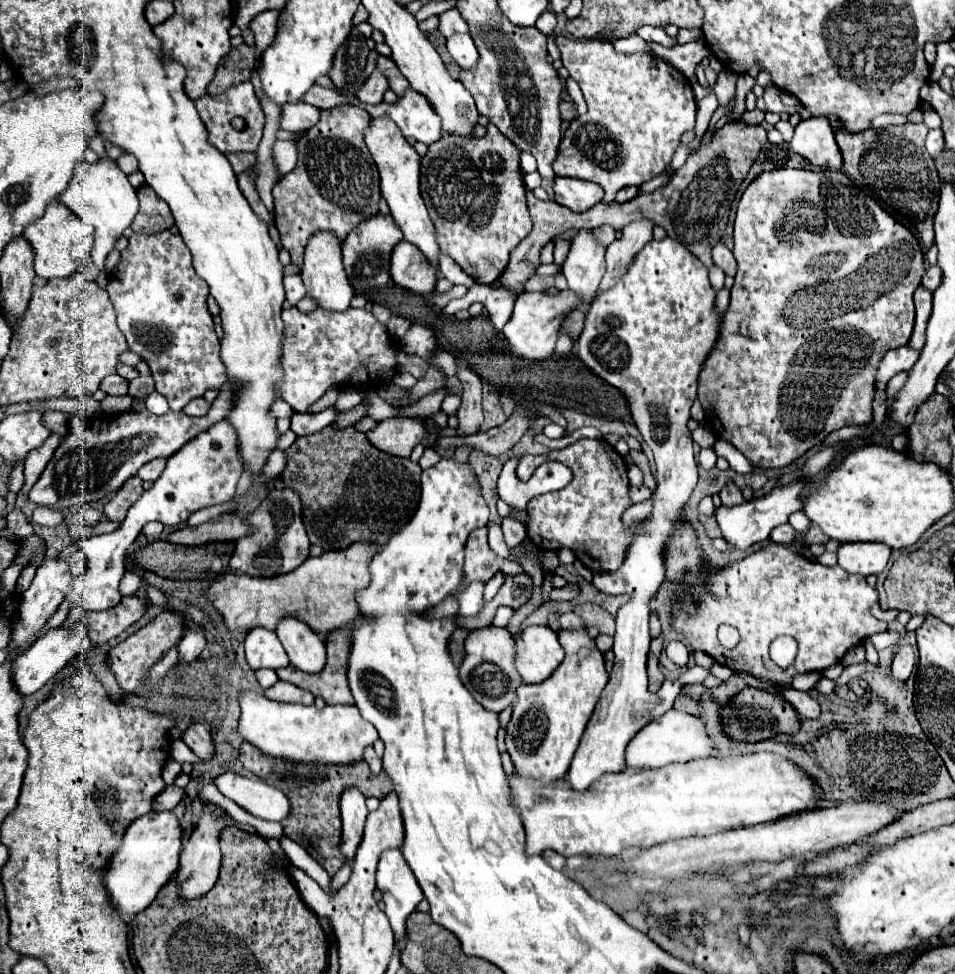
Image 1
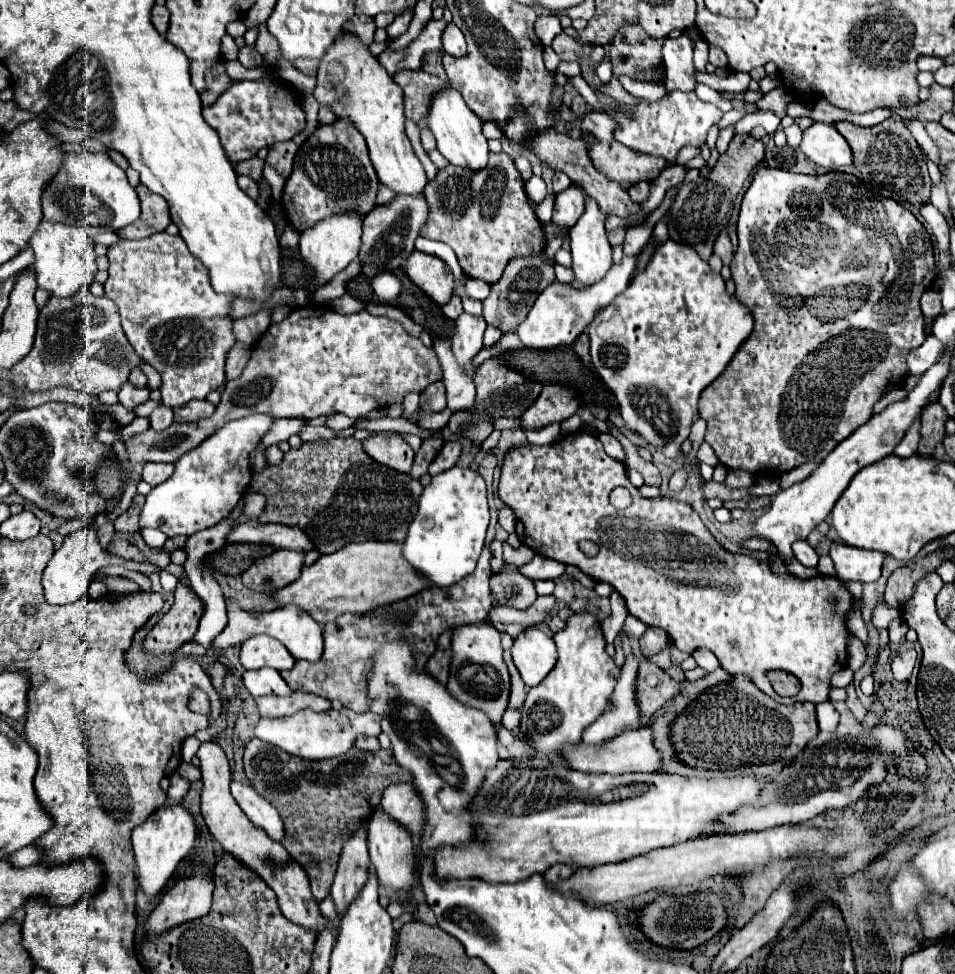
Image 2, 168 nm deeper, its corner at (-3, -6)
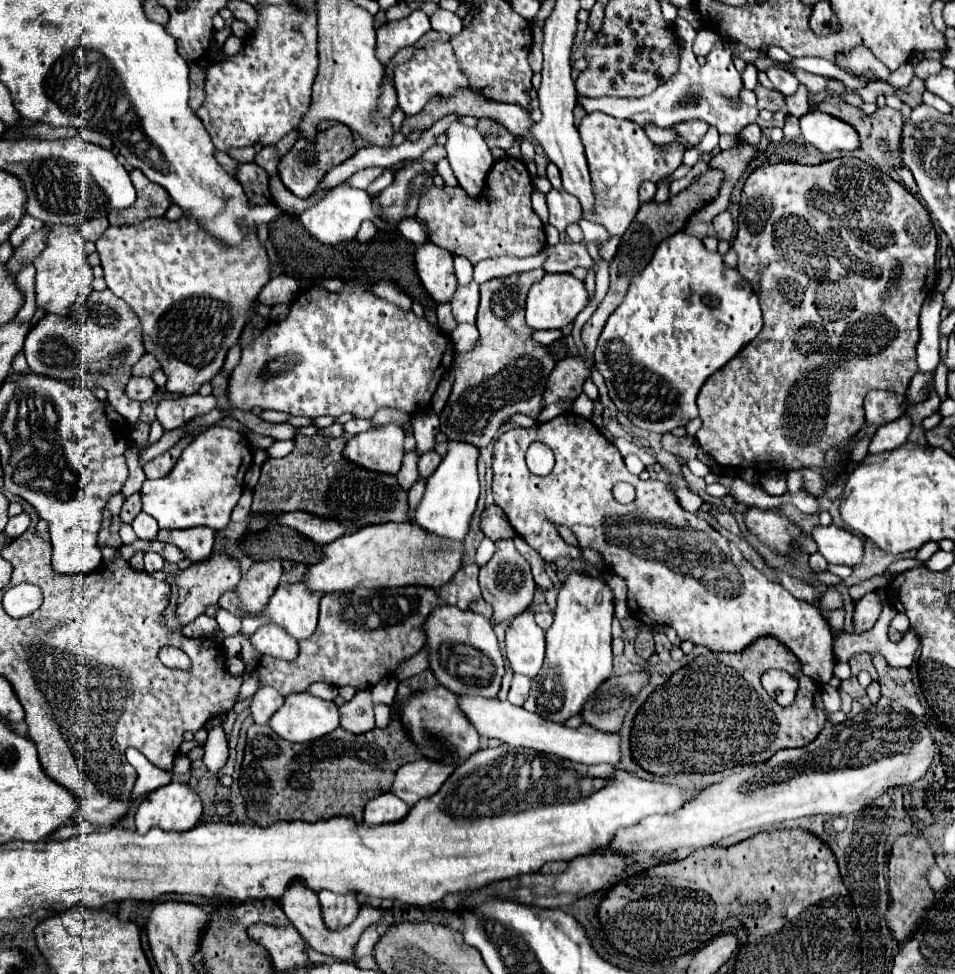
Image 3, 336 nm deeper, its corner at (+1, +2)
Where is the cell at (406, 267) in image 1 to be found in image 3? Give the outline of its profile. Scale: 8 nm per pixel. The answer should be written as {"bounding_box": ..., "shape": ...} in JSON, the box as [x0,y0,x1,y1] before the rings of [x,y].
{"bounding_box":[414,243,458,303],"shape":[[[424,243],[416,249],[414,263],[416,263],[418,277],[424,285],[424,289],[430,293],[430,297],[436,303],[450,301],[452,293],[458,287],[456,277],[454,277],[452,255],[448,251],[444,251],[442,247]]]}

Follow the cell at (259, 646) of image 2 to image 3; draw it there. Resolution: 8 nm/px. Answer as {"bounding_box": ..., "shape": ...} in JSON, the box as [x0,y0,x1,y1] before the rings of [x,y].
{"bounding_box":[250,625,298,661],"shape":[[[264,625],[256,629],[256,633],[250,637],[250,643],[260,655],[270,655],[274,659],[292,661],[298,655],[298,643],[288,637],[278,625]]]}

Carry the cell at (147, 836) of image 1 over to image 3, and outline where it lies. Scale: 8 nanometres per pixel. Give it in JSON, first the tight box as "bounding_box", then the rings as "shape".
{"bounding_box":[136,783,200,835],"shape":[[[168,783],[148,793],[136,809],[136,833],[146,835],[152,827],[184,833],[198,823],[200,815],[200,797],[184,783]]]}

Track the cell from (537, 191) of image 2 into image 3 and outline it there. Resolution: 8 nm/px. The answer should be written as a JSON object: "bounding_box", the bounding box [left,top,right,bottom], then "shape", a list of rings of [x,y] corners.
{"bounding_box":[532,177,548,223],"shape":[[[532,177],[532,205],[534,205],[536,215],[542,219],[542,223],[546,223],[546,219],[548,219],[546,197],[544,197],[544,193],[540,193],[540,191],[538,191],[538,187],[534,185],[534,181],[536,181],[536,177]]]}

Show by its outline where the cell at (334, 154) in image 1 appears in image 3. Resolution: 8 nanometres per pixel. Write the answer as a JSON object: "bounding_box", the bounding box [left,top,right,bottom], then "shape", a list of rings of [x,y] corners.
{"bounding_box":[278,123,356,199],"shape":[[[338,123],[326,131],[320,131],[316,135],[316,141],[310,141],[310,139],[298,139],[294,143],[294,147],[280,159],[280,165],[278,165],[278,175],[282,179],[282,183],[286,185],[288,191],[292,191],[296,197],[300,199],[308,199],[314,189],[318,187],[320,179],[326,177],[326,173],[344,163],[346,159],[350,159],[354,153],[356,153],[356,145],[354,145],[354,135],[352,135],[352,129]]]}

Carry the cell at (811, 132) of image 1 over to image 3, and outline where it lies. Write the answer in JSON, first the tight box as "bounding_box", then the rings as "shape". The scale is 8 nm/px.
{"bounding_box":[800,111,858,153],"shape":[[[810,111],[800,117],[800,127],[804,139],[820,153],[854,151],[858,147],[858,133],[848,123],[828,113]]]}

